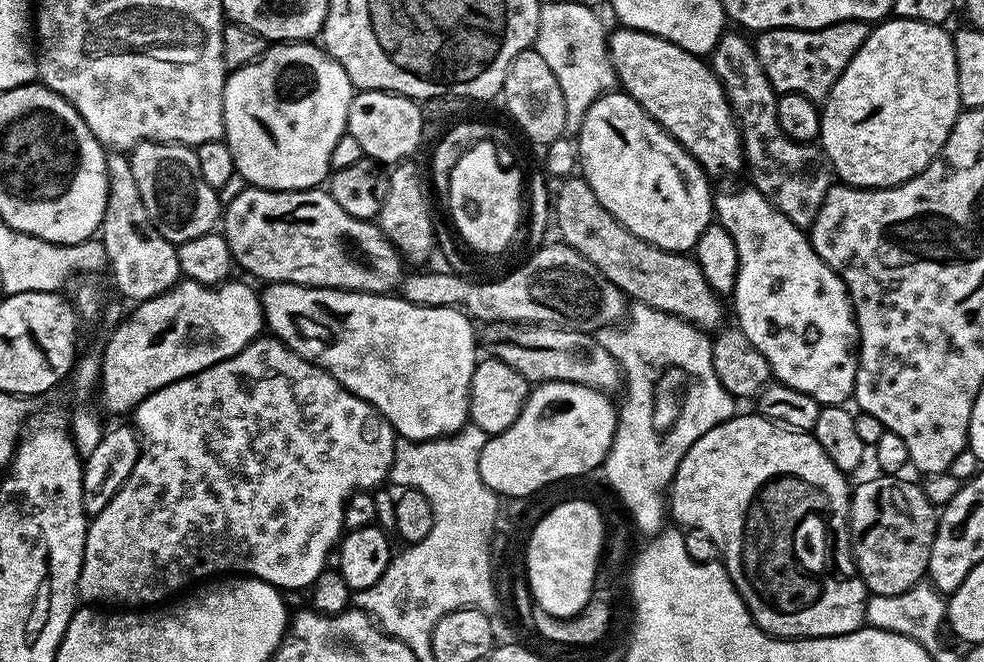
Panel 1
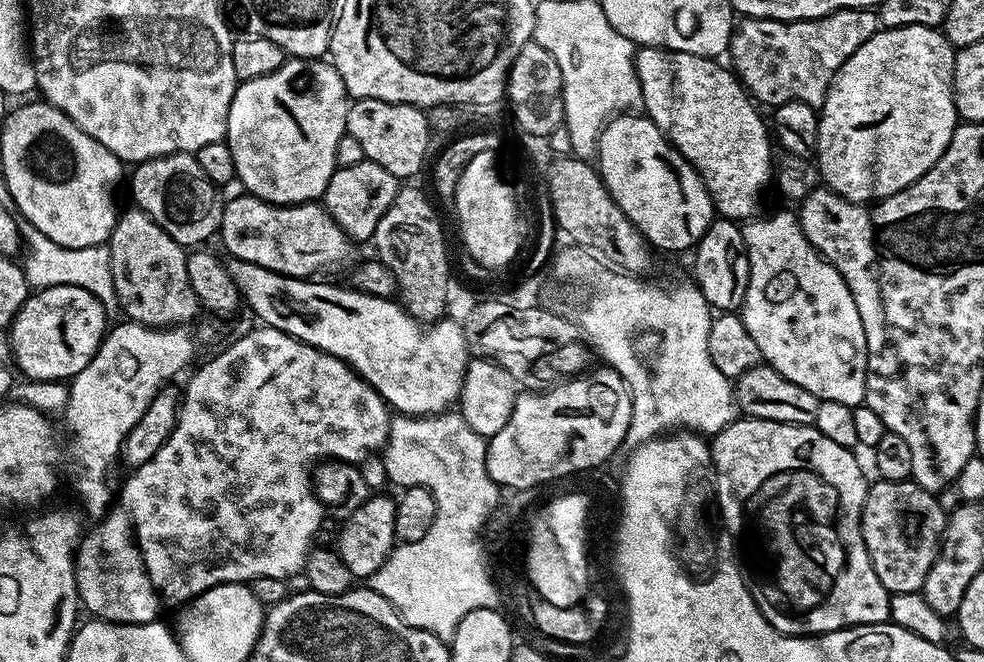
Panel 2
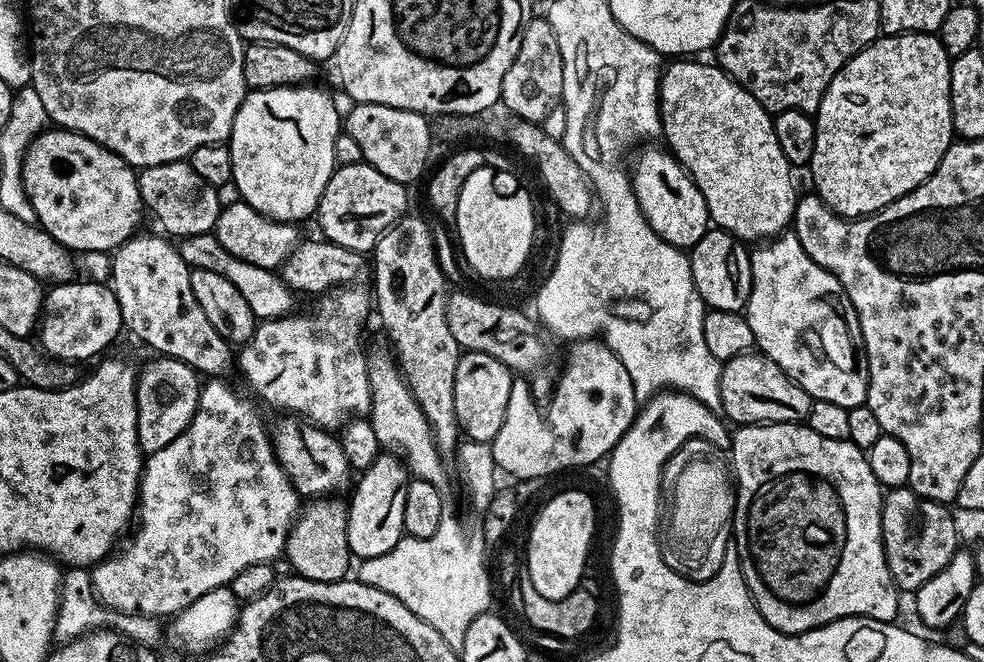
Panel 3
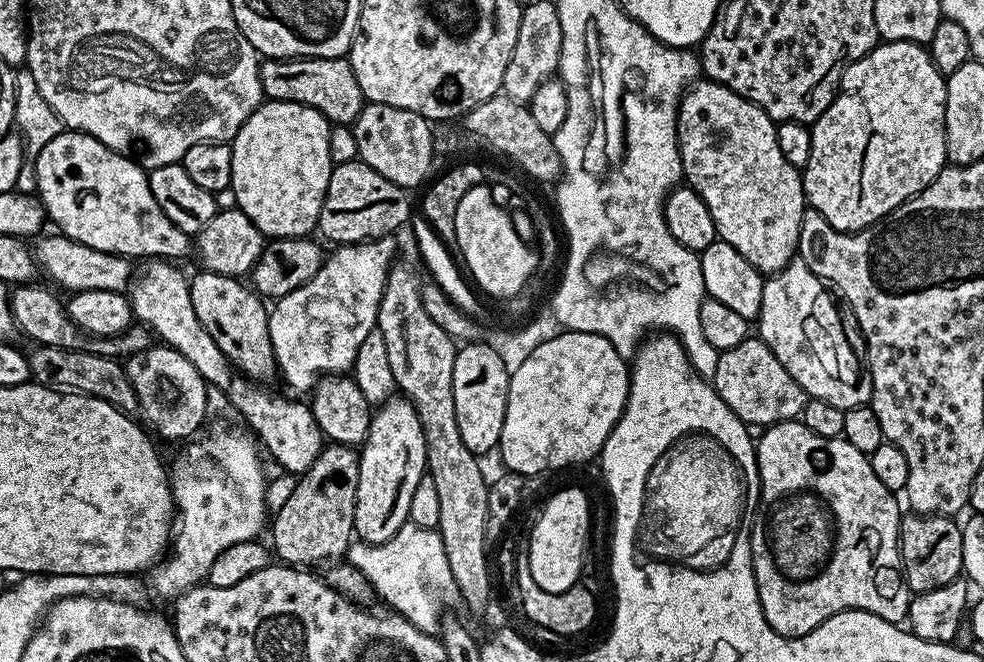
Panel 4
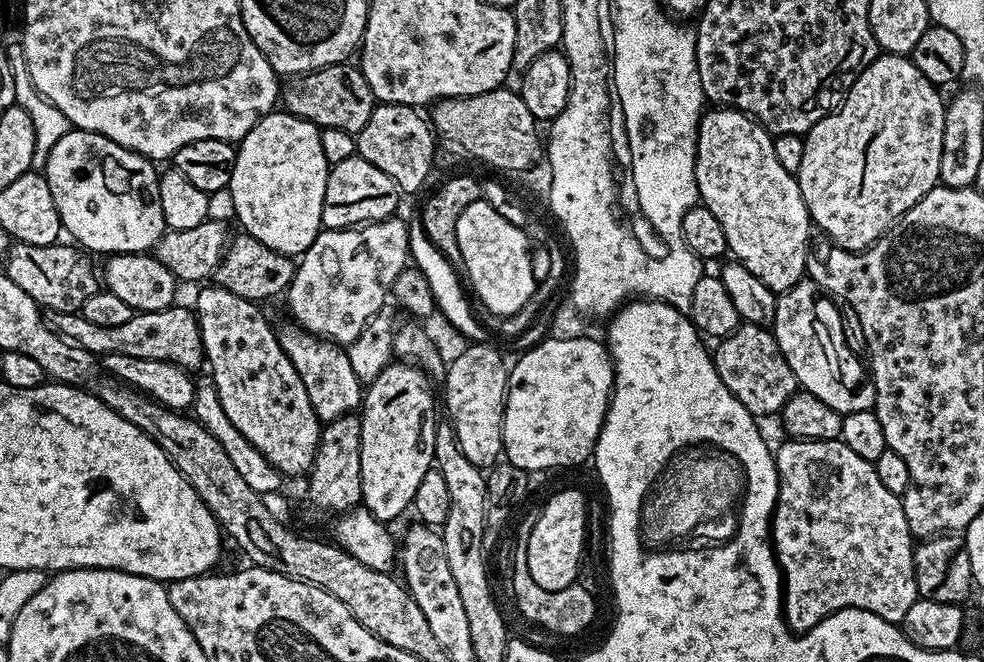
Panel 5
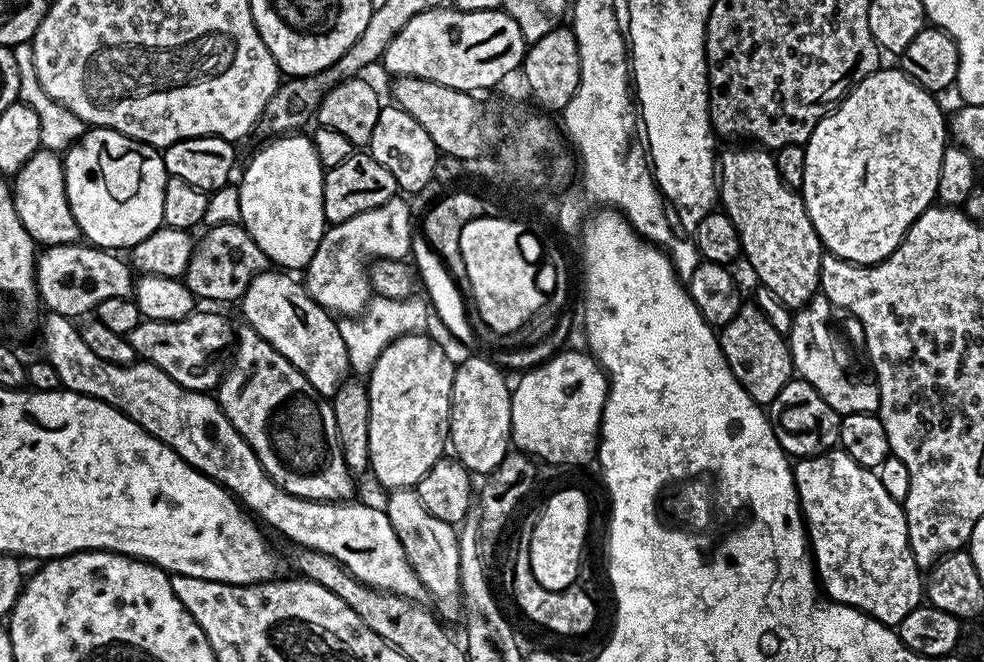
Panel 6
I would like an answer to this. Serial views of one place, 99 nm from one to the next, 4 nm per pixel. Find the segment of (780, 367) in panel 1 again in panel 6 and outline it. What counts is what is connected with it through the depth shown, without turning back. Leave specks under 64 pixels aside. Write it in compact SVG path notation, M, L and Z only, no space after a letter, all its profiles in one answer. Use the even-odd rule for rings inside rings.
M817 294L812 297L809 304L805 304L802 308L795 309L792 317L792 329L787 332L786 339L788 348L792 351L792 367L798 373L799 379L810 382L810 386L814 386L814 390L818 390L818 394L822 394L822 398L826 398L826 402L830 402L830 406L834 411L840 413L841 416L849 416L850 414L866 414L867 412L876 414L880 410L880 387L876 384L872 364L868 361L868 349L864 347L864 331L858 322L858 318L854 318L854 314L847 308L840 306L834 302L830 302L830 298L826 298L823 294Z

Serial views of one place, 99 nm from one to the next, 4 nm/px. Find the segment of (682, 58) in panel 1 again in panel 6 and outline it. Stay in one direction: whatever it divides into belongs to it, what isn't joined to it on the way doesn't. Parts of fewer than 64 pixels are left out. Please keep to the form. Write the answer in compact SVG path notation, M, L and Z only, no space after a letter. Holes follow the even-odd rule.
M740 146L737 152L723 152L718 156L718 204L725 214L730 218L730 222L734 222L734 230L738 230L738 238L740 239L740 250L743 259L748 259L748 264L752 267L752 272L761 280L763 287L776 296L777 299L785 305L785 307L795 310L809 304L812 297L820 292L820 257L822 255L822 245L818 234L814 230L814 226L808 217L808 211L804 205L803 199L780 177L780 171L776 165L775 155L771 151L765 150L759 146Z

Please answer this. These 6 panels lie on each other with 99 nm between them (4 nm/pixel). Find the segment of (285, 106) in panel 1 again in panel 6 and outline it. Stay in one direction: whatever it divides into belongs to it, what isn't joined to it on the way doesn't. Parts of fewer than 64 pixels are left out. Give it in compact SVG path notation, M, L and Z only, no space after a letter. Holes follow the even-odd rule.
M285 134L269 139L245 166L244 173L238 181L242 206L240 224L273 265L284 270L304 270L307 269L310 258L314 258L314 250L318 250L318 242L322 242L326 231L322 206L325 171L326 169L318 162L318 150L314 150L314 142L308 134Z

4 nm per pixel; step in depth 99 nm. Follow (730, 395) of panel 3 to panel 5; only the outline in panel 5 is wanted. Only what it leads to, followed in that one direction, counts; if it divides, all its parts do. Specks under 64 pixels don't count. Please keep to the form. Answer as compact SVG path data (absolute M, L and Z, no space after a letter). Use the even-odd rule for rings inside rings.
M744 322L717 344L720 345L714 348L712 360L716 363L718 378L726 382L726 390L730 390L752 416L775 417L798 390L794 370L790 370L775 334L768 328Z

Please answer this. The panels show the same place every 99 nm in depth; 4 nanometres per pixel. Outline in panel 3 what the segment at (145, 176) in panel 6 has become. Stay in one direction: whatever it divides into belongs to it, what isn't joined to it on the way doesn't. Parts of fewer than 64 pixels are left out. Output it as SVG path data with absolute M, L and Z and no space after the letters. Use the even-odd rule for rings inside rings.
M59 126L41 132L28 148L22 166L22 178L28 201L37 211L40 228L52 235L62 247L73 253L111 253L128 241L139 229L136 227L140 224L142 201L137 173L123 158L106 150L101 144L95 144L82 134L69 132ZM212 232L201 236L185 236L179 241L178 247L189 268L214 270L214 274L222 274L226 282L233 284L238 289L238 294L246 298L246 306L250 306L257 321L278 320L295 309L292 307L295 306L297 297L273 269L254 266L254 262L234 258L234 254L230 254L230 250L226 250L226 246L222 246L222 242L218 242L218 238Z

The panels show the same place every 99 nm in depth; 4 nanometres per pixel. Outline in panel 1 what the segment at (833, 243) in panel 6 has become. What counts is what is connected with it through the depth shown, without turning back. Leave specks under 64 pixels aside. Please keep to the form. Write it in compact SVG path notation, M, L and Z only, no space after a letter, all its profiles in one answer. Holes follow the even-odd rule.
M888 18L877 23L869 31L866 42L854 54L854 58L842 70L838 82L828 92L828 99L823 101L820 108L820 138L819 145L828 156L832 164L833 173L843 183L851 184L854 188L895 188L897 184L904 184L910 178L914 178L942 150L954 122L959 118L962 111L960 106L960 95L958 94L958 66L956 65L956 48L952 44L952 36L944 33L945 29L938 24L927 24L921 20L902 20L899 18Z

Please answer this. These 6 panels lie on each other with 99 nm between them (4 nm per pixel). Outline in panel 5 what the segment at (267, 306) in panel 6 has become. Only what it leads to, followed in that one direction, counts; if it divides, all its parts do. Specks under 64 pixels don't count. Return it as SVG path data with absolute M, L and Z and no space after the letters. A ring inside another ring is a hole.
M296 326L291 327L281 329L278 334L279 344L298 370L316 416L323 423L328 423L338 417L355 413L363 403L364 386L351 369L347 351L341 345L323 337L313 336Z

